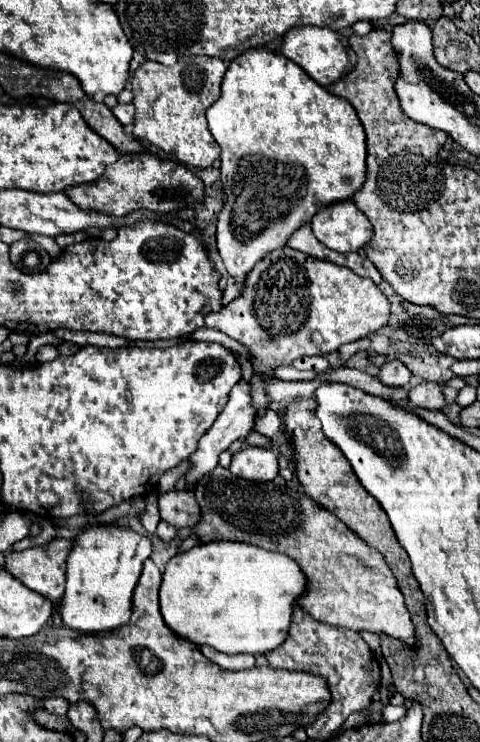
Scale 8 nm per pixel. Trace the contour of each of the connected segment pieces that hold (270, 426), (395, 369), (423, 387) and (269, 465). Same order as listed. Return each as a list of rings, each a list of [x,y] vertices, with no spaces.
[[[272,409],[264,411],[262,415],[258,415],[254,429],[256,429],[258,433],[274,439],[276,433],[280,433],[280,415],[278,415],[276,411],[272,411]]]
[[[394,359],[394,361],[388,361],[388,363],[382,365],[378,379],[382,383],[386,383],[386,385],[396,385],[396,387],[400,385],[400,387],[404,387],[404,385],[408,385],[410,375],[412,373],[406,369],[406,365],[402,361]]]
[[[422,381],[418,387],[410,389],[410,403],[428,411],[442,411],[446,407],[442,387],[430,381]]]
[[[246,447],[232,455],[230,471],[248,481],[272,481],[278,475],[278,457],[270,449]]]

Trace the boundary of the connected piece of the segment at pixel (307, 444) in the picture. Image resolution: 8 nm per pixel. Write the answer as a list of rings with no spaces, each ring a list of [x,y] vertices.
[[[314,397],[312,399],[296,399],[284,411],[284,425],[286,425],[288,433],[292,433],[292,441],[296,441],[296,461],[298,461],[296,477],[302,483],[304,493],[314,503],[322,505],[334,517],[338,517],[350,531],[354,531],[362,541],[366,541],[368,547],[382,553],[382,557],[386,559],[386,563],[388,563],[390,571],[394,573],[398,587],[406,599],[406,607],[412,615],[412,621],[416,621],[414,615],[426,617],[424,595],[420,593],[420,587],[416,585],[416,579],[412,577],[408,555],[396,541],[396,535],[392,533],[392,525],[390,525],[386,513],[380,509],[380,503],[360,485],[360,481],[356,481],[356,475],[352,473],[352,467],[348,465],[348,459],[340,453],[340,449],[336,449],[336,445],[332,445],[324,437],[324,433],[320,429],[320,421],[316,421],[316,417],[312,417],[312,401],[314,401]]]

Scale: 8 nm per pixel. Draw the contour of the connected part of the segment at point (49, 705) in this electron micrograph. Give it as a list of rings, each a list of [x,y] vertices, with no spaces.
[[[58,697],[58,699],[48,699],[48,701],[44,701],[44,709],[46,709],[48,713],[60,717],[60,715],[66,715],[66,711],[68,711],[68,703],[60,701],[60,697]]]

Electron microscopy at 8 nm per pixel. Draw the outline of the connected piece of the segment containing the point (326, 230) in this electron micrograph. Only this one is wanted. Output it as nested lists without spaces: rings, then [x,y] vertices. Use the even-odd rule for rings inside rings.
[[[350,199],[318,209],[310,227],[320,243],[340,253],[360,251],[374,233],[366,215]]]

